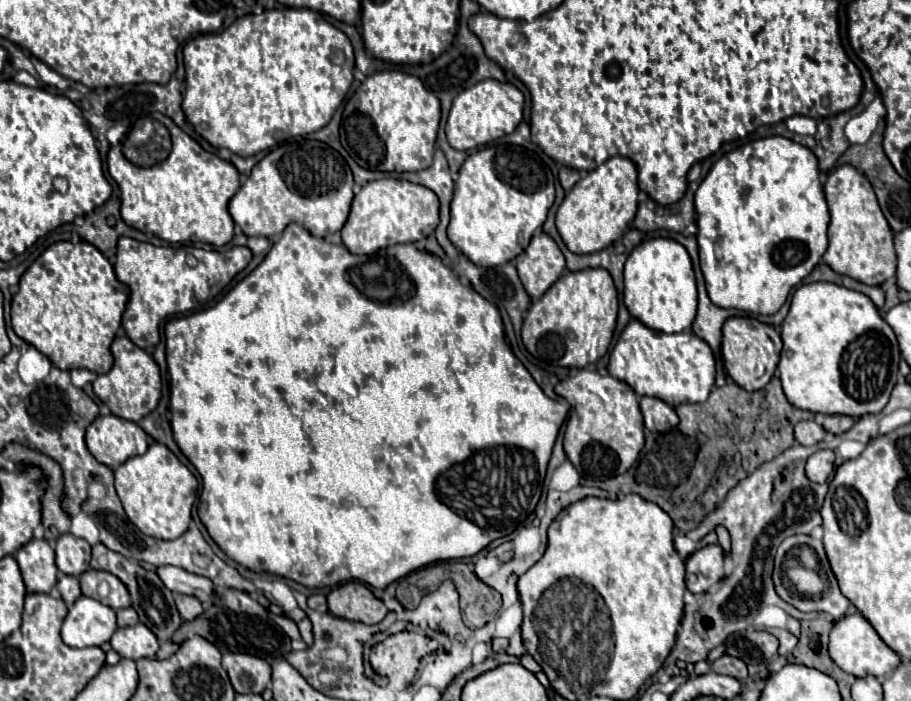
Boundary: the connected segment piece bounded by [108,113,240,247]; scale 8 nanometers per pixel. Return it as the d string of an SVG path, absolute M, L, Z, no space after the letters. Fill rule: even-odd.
M156 113L154 117L164 123L172 135L172 151L162 163L138 167L122 155L120 145L110 147L108 151L108 173L120 187L120 213L124 221L138 231L150 231L168 243L192 241L216 247L226 245L234 235L228 201L240 187L238 169L232 163L204 151L166 115Z

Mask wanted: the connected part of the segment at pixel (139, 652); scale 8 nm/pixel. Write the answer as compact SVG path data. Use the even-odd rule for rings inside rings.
M142 623L118 629L110 639L112 649L126 659L138 661L142 657L154 657L158 649L156 635Z

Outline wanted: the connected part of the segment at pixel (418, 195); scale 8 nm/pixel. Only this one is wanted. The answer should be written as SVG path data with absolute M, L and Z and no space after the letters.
M378 179L366 183L352 201L348 221L342 227L342 243L350 253L372 255L396 243L416 243L428 237L438 225L438 197L428 187L404 179Z

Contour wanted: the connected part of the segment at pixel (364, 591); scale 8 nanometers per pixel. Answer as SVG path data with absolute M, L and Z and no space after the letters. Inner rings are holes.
M348 581L328 593L328 609L336 617L362 623L380 623L388 609L360 581Z

